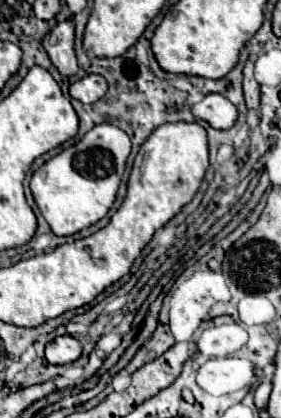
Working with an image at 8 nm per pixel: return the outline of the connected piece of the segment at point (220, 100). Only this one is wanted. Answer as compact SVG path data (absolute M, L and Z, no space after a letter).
M207 94L201 102L191 106L191 112L197 118L209 122L213 128L221 128L221 130L231 128L237 120L237 108L229 98L221 94Z

